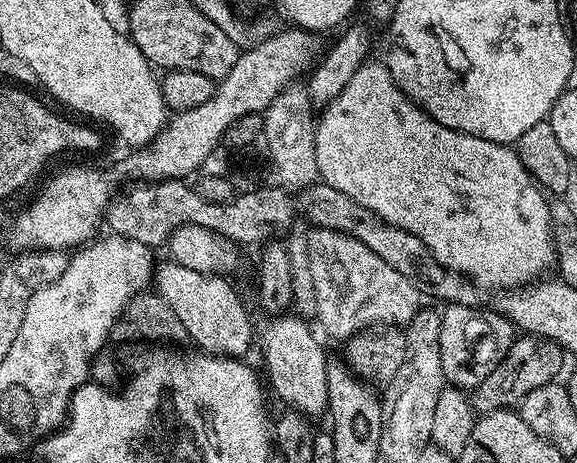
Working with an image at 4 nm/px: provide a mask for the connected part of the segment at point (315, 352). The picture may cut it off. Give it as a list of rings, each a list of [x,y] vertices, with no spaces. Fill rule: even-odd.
[[[287,312],[269,319],[270,323],[260,330],[260,346],[262,342],[262,358],[266,361],[266,372],[270,376],[268,378],[268,386],[278,393],[278,398],[291,410],[299,410],[300,413],[307,416],[315,416],[314,414],[325,415],[327,413],[326,405],[328,404],[328,372],[326,364],[328,355],[322,351],[320,343],[314,339],[314,334],[309,330],[307,323],[303,319],[295,316],[293,313]]]

